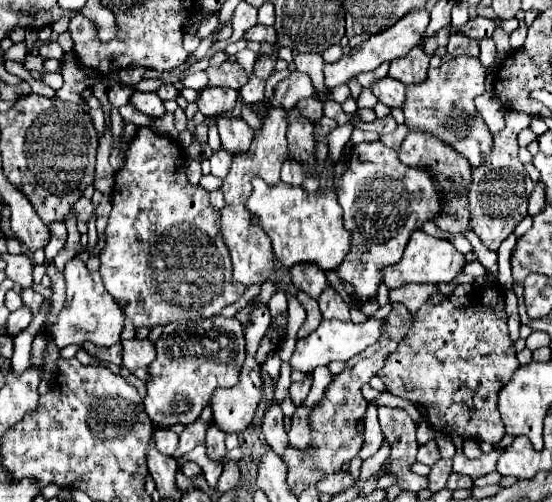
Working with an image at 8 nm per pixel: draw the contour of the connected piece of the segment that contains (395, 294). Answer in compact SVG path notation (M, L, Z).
M412 283L402 289L392 289L390 291L390 301L402 301L410 313L416 313L416 309L434 293L438 293L438 285L422 285L422 283Z

